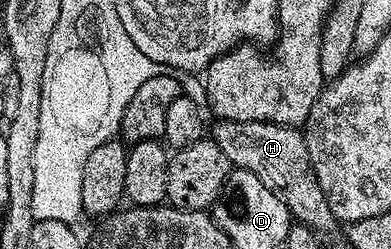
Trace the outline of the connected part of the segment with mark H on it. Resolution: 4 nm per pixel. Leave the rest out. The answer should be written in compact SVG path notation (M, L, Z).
M215 120L210 125L209 136L217 146L221 146L221 154L229 158L229 162L235 168L249 170L285 202L287 209L296 217L301 218L302 223L319 226L325 217L325 194L317 182L317 174L309 162L309 154L305 146L305 138L298 127L289 124L270 124L267 120L250 120L249 122L237 122L236 120Z

